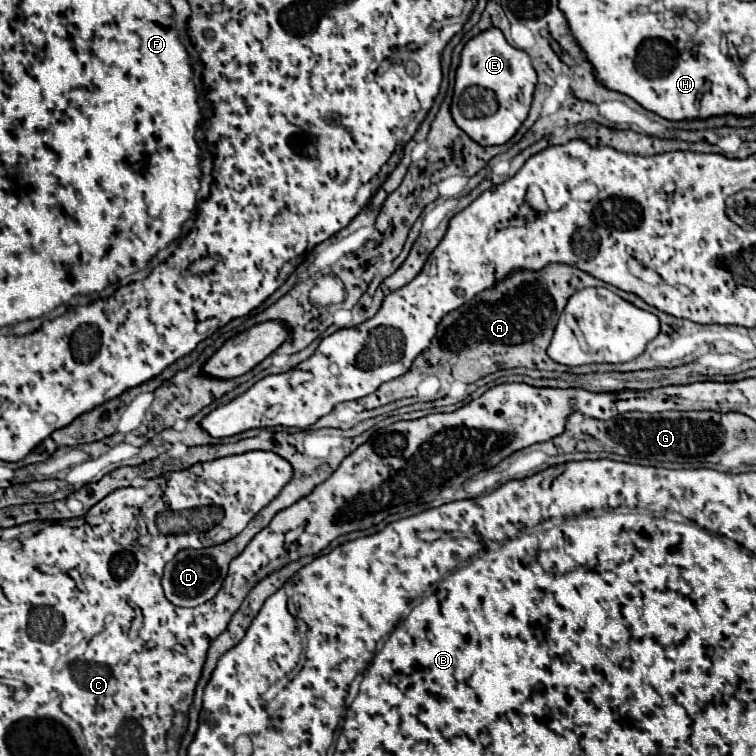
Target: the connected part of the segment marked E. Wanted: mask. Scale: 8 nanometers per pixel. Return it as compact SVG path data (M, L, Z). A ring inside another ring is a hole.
M495 27L487 29L477 37L473 37L461 53L453 105L451 105L453 119L479 145L485 147L503 145L519 131L519 127L527 119L535 85L537 85L537 73L531 65L529 55L521 49L511 47L499 29ZM471 89L473 89L473 99L471 99ZM487 93L493 93L495 101L491 101L491 95ZM477 97L481 103L475 101Z

